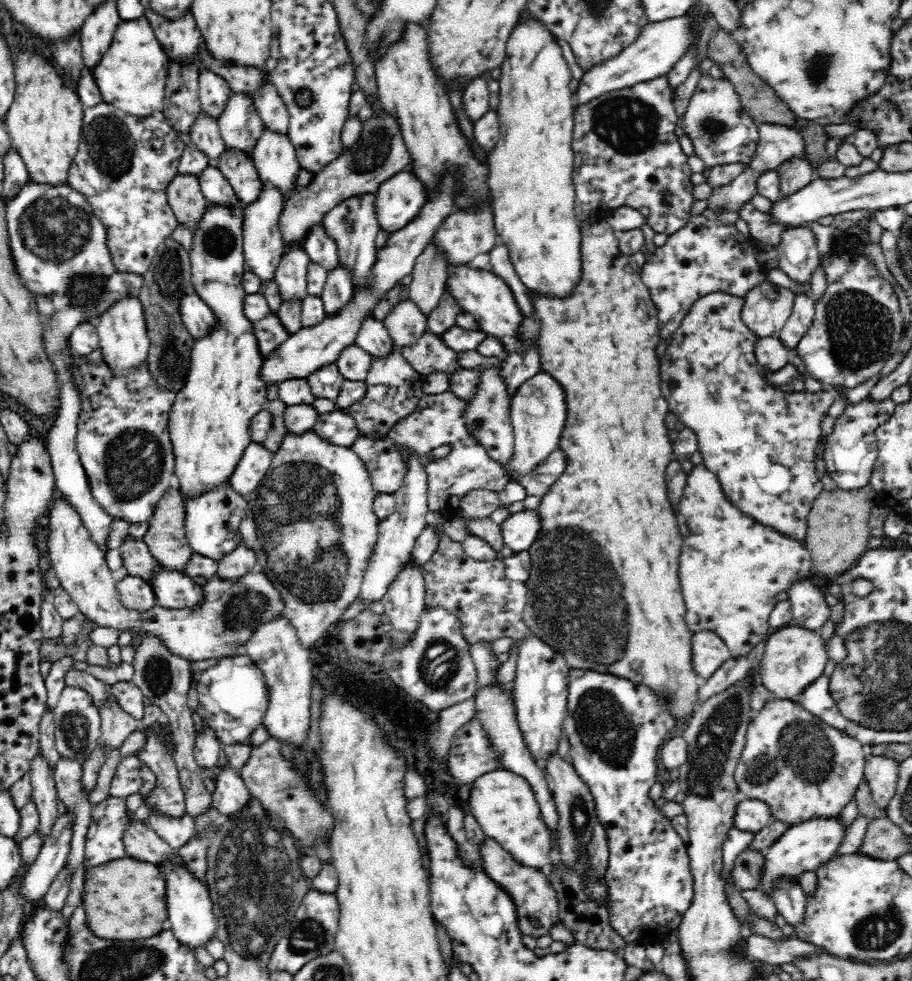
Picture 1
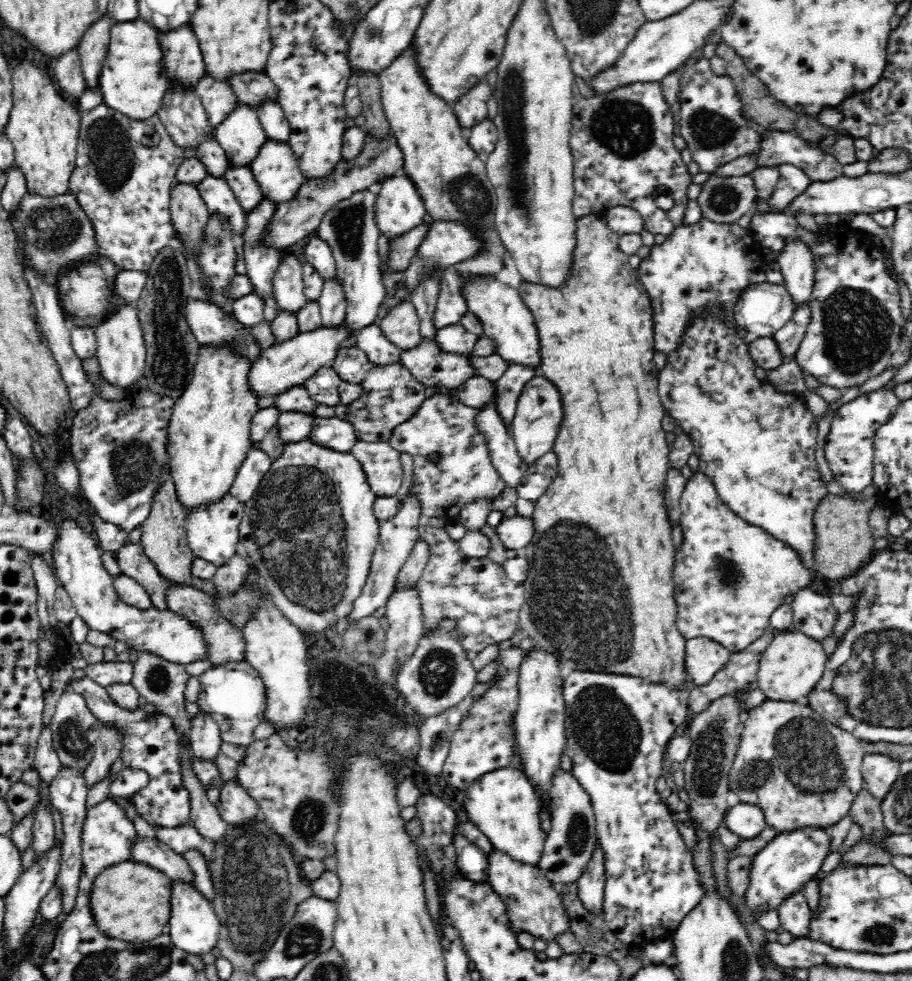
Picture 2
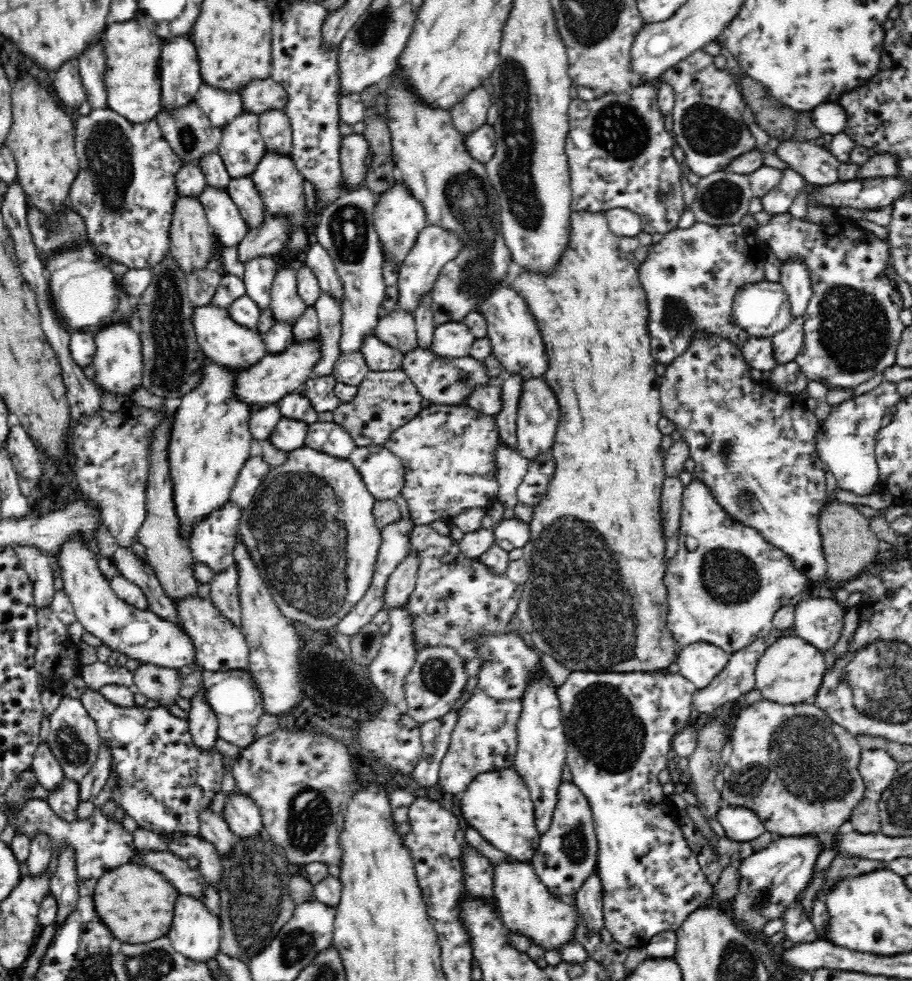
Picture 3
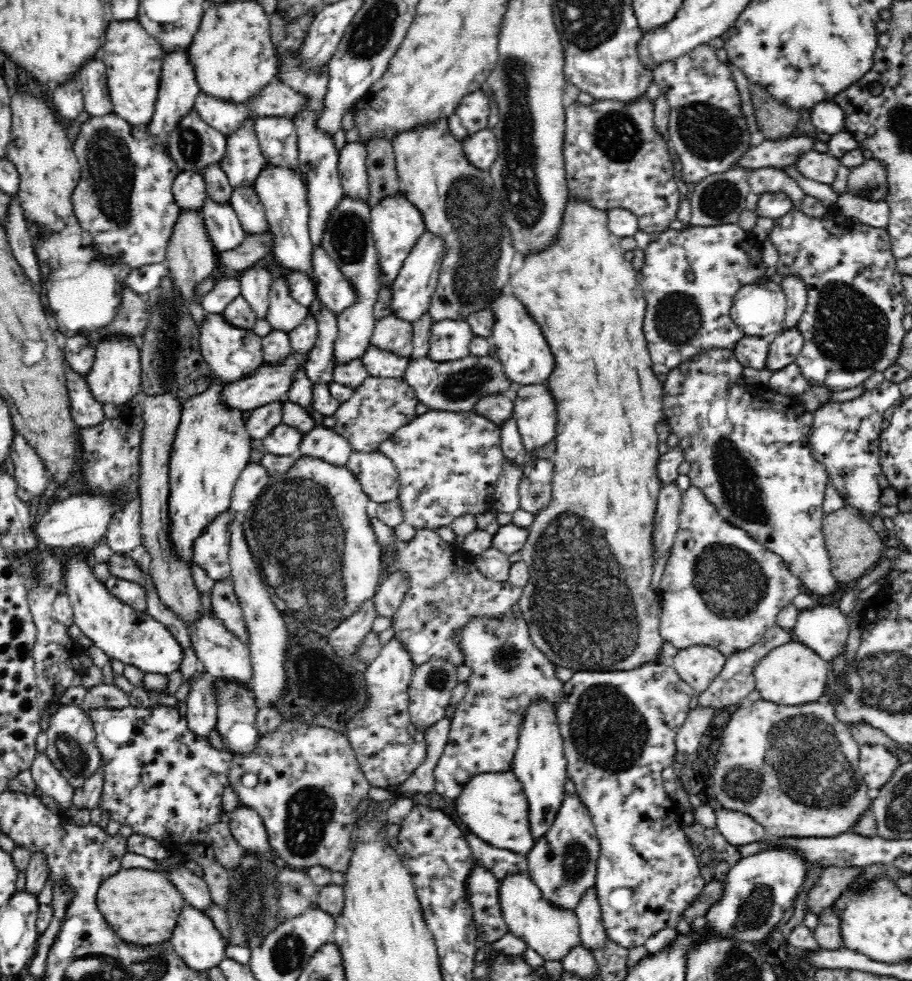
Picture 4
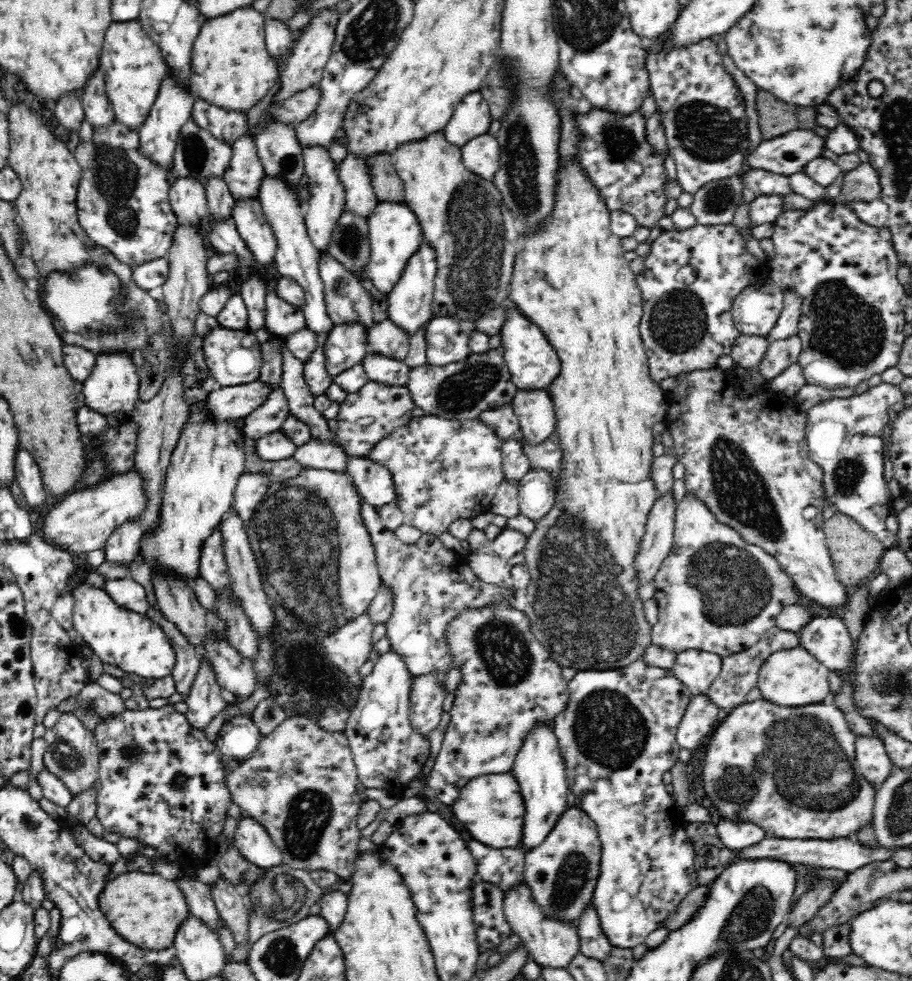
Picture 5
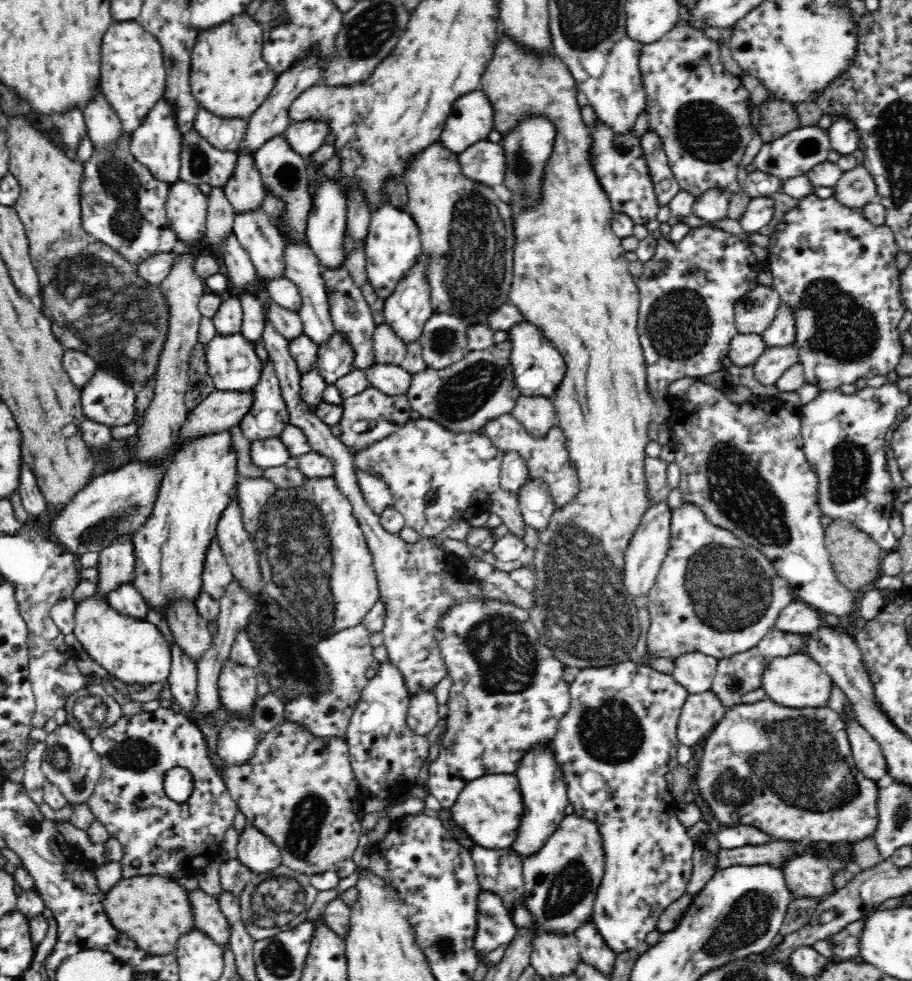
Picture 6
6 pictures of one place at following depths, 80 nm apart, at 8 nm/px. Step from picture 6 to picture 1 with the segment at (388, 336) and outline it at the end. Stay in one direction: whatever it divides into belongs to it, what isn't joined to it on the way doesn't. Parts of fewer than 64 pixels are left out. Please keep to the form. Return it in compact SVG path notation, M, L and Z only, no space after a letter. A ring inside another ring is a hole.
M410 299L399 302L383 318L382 323L396 347L409 347L426 332L427 316Z

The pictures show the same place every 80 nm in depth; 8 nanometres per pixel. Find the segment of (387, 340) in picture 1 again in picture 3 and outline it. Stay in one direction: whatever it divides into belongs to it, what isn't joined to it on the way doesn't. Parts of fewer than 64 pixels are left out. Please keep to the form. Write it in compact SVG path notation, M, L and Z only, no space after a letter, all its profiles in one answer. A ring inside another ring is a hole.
M374 334L366 337L360 351L371 371L382 372L402 369L405 355L399 350L381 343Z

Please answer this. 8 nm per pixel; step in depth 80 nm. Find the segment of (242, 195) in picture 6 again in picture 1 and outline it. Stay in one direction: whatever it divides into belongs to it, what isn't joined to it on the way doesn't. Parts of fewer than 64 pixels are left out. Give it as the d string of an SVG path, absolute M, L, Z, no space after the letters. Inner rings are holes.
M234 92L216 121L226 150L242 152L247 156L253 154L265 129L253 99Z

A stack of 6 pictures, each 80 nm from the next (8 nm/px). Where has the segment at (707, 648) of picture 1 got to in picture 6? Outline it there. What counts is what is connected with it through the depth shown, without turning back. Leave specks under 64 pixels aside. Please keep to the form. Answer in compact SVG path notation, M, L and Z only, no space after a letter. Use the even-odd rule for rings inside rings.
M690 652L674 661L671 674L689 694L699 694L712 689L718 660L700 652Z

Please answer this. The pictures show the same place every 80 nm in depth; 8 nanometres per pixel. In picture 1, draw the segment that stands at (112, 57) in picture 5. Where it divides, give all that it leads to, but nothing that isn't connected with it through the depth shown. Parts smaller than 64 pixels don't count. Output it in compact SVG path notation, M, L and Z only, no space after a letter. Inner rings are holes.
M145 15L121 22L114 31L110 50L94 70L94 80L104 102L110 102L126 114L147 117L164 106L169 60Z

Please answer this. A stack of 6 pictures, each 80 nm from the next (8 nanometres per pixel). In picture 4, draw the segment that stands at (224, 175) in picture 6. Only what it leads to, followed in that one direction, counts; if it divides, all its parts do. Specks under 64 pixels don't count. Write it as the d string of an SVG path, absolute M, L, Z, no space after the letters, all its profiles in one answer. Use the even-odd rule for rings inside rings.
M196 110L179 120L169 138L169 154L178 173L192 172L203 176L208 168L224 162L227 138L204 123Z

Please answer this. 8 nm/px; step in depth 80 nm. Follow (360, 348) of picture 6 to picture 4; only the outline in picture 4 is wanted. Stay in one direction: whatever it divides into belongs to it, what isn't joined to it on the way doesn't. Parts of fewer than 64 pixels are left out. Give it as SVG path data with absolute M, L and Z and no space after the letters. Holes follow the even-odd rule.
M314 247L312 260L313 275L318 283L321 302L337 318L345 308L351 307L357 301L358 295L352 287L352 281L344 276L324 247Z

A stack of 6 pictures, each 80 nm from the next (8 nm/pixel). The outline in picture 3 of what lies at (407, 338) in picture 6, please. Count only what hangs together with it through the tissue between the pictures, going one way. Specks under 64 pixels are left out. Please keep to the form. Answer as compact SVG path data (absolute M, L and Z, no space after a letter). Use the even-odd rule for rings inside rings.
M428 226L420 231L414 246L398 268L398 299L396 309L402 309L413 316L424 295L431 294L440 277L442 266L460 252L460 239L456 233L450 233L438 226Z

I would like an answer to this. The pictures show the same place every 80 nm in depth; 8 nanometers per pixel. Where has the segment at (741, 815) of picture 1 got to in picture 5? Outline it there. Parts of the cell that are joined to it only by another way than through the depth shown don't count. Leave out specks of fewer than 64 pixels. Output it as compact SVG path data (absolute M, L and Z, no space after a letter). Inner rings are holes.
M720 818L716 825L719 839L726 848L739 851L764 840L768 833L749 822L732 822Z

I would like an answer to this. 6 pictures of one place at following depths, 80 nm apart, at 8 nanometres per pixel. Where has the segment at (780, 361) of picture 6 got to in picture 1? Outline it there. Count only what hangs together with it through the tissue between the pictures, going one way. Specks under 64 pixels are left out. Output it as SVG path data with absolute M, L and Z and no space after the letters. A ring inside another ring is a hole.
M804 293L795 295L792 314L785 322L782 330L776 333L786 349L796 349L800 339L810 328L814 318L814 304L815 301Z

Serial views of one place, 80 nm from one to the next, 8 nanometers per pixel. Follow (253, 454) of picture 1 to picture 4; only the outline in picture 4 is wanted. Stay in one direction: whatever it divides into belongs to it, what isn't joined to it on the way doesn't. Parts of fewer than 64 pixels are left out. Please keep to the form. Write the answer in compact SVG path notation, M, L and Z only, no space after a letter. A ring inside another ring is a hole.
M248 463L233 488L230 510L240 517L246 514L258 502L258 496L263 493L268 481L268 471L264 466Z

